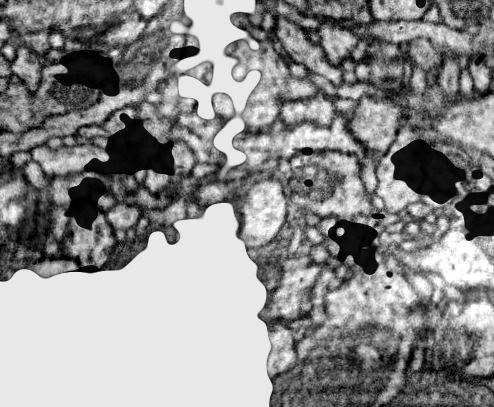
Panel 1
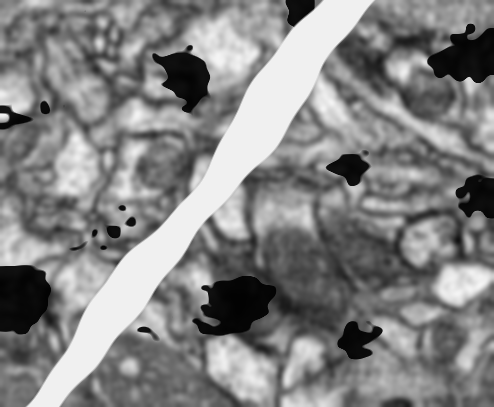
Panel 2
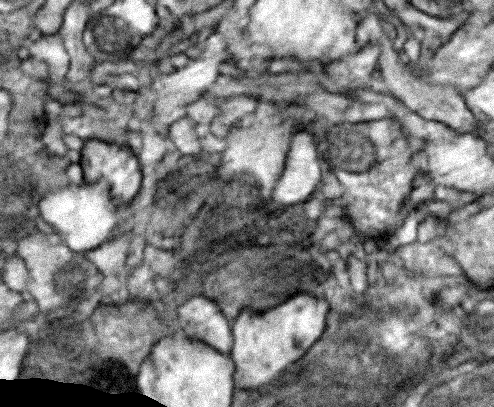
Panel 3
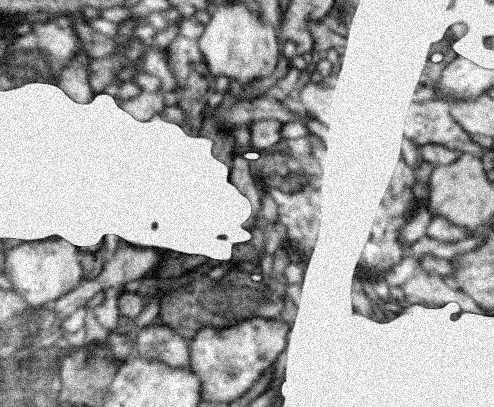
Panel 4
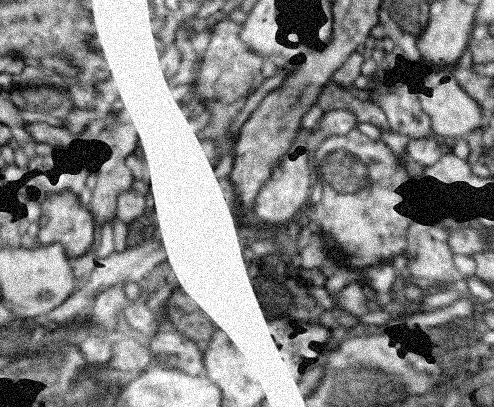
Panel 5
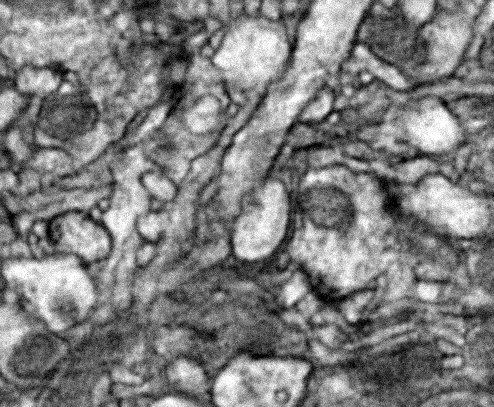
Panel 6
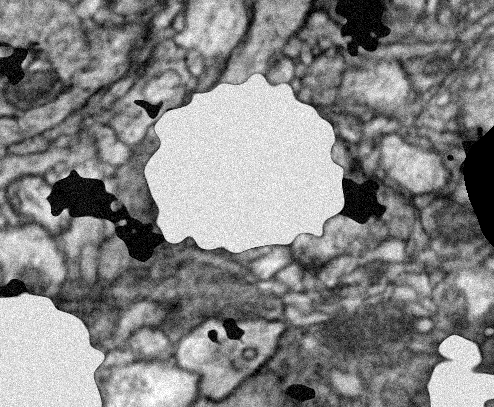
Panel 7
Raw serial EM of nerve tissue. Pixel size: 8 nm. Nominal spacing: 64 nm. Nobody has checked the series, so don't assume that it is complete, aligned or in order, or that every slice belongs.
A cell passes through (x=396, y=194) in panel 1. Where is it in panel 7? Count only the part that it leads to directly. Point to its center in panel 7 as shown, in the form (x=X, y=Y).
(x=420, y=170)

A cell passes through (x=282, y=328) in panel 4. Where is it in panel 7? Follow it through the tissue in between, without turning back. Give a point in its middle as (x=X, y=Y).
(x=229, y=349)

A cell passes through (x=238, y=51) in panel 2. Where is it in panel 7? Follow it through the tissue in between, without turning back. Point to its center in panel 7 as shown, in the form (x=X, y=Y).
(x=217, y=21)

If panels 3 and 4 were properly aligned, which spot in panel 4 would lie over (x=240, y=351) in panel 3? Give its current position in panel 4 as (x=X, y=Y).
(x=202, y=366)

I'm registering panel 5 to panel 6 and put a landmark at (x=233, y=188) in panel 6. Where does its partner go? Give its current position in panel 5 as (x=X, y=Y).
(x=257, y=151)

